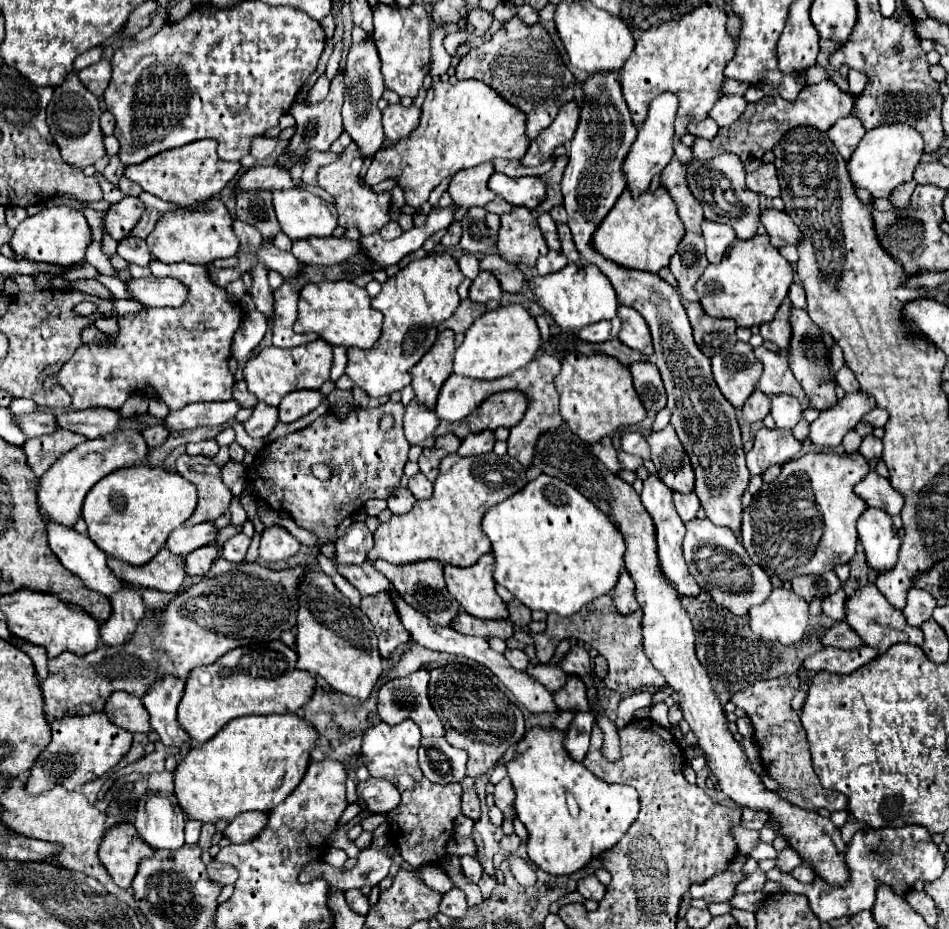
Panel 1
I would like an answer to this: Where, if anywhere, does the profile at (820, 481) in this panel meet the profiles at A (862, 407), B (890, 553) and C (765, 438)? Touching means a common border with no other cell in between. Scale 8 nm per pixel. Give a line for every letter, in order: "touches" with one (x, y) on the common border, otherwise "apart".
A: touches (826, 450)
B: touches (856, 526)
C: touches (791, 459)

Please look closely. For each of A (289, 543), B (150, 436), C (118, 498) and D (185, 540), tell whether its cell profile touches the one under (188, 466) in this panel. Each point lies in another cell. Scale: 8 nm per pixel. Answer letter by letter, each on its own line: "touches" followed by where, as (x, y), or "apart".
A: apart
B: apart
C: touches (196, 493)
D: touches (199, 523)

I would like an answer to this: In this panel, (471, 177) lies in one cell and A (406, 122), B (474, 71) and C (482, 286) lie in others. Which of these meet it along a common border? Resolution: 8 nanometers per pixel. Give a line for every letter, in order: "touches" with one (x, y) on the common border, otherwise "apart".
A: apart
B: apart
C: apart

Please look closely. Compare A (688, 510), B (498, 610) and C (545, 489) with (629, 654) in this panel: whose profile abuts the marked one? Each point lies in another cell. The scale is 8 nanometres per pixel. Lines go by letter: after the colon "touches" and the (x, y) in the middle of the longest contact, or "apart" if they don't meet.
A: apart
B: apart
C: touches (580, 609)

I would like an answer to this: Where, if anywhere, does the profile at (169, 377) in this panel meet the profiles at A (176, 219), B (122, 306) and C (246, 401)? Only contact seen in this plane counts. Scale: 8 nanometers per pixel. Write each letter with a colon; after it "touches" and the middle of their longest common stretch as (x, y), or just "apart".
A: touches (179, 262)
B: touches (133, 314)
C: touches (231, 389)

